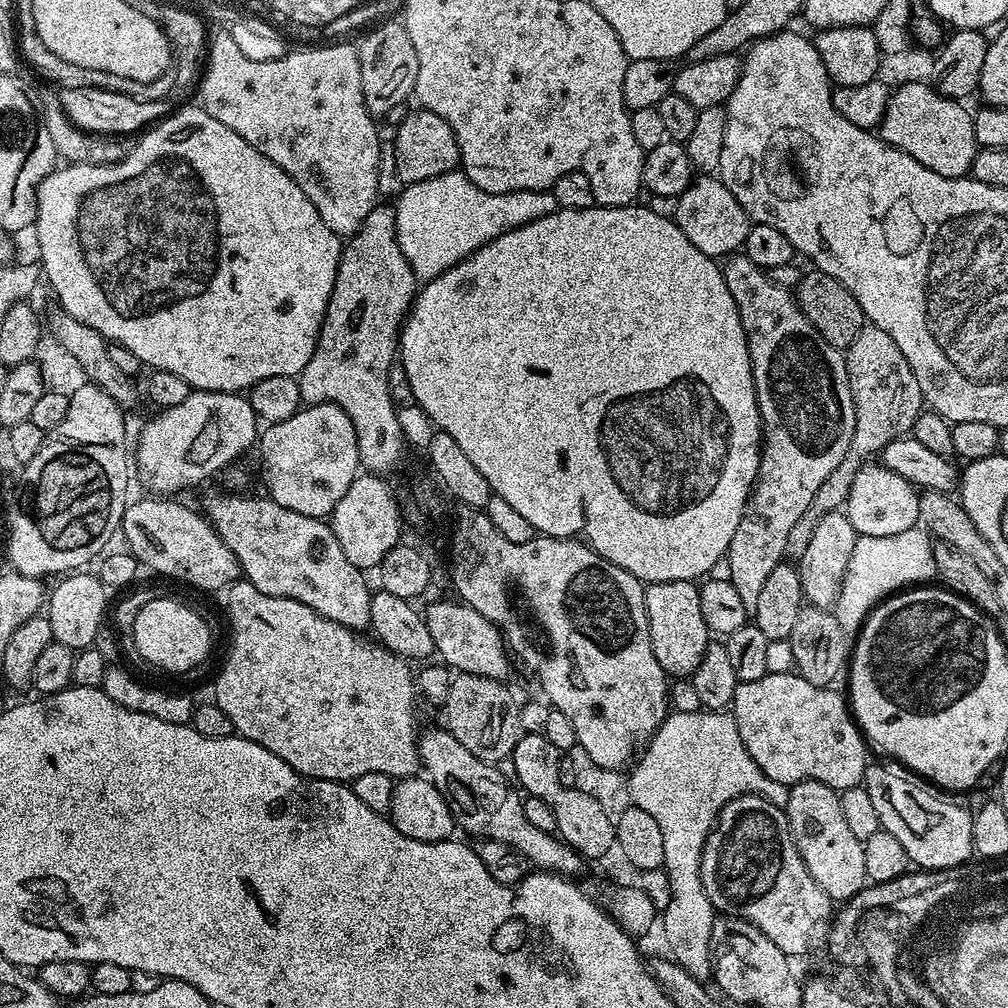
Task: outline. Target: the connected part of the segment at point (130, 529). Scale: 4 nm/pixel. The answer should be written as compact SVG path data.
M148 498L152 500L133 499L128 507L124 509L124 523L122 525L122 537L126 543L127 551L131 552L145 569L153 568L156 572L161 572L164 576L169 576L172 580L181 580L184 584L189 584L192 588L201 588L204 592L219 593L221 588L228 584L233 584L235 580L241 579L242 573L238 558L222 542L222 538L216 533L212 526L212 521L207 516L196 512L192 508L187 508L184 504L179 504L176 498Z

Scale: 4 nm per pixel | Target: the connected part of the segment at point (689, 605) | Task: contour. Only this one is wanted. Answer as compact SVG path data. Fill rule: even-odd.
M690 580L649 583L644 589L644 605L650 626L650 646L654 646L654 658L658 658L658 666L662 666L670 678L690 678L694 670L698 670L698 662L702 662L702 654L706 654L710 643L710 633L702 618L699 587Z

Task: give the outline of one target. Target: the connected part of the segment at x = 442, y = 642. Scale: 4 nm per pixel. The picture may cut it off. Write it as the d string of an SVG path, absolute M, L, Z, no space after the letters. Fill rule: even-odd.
M436 600L422 612L426 626L430 630L430 638L434 638L435 655L449 669L456 672L478 674L501 682L507 681L514 660L508 645L504 643L504 635L496 625L482 618L478 610L463 602L452 600Z

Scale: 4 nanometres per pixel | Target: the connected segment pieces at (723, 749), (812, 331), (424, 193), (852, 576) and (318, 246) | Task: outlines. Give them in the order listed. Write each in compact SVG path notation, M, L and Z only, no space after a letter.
M724 710L669 711L668 717L661 722L660 729L652 736L651 743L631 772L632 777L628 776L626 781L632 795L632 804L646 810L646 814L650 814L662 830L663 870L670 878L670 906L666 906L666 910L662 913L664 940L669 948L667 951L671 959L681 964L693 978L701 982L711 981L712 931L718 913L713 908L710 898L706 898L706 886L702 886L700 877L704 843L716 824L716 815L724 809L726 802L739 796L754 794L765 796L770 803L782 806L788 800L789 785L774 782L774 778L767 776L758 766L758 762L750 758L750 750L742 746L742 738L738 734L734 718Z
M743 254L729 255L723 261L722 271L726 278L726 290L730 290L742 318L762 425L760 475L752 486L752 495L748 497L742 522L738 522L734 538L730 538L726 557L730 562L730 580L734 590L738 590L739 597L749 610L755 610L762 586L766 578L770 578L770 570L785 559L787 539L794 522L805 514L818 488L842 461L854 438L855 408L847 380L845 353L818 334L810 318L806 318L796 303L795 295L774 283L765 269L750 262L750 258Z
M462 170L438 174L438 178L426 178L404 186L395 197L394 207L396 241L420 282L442 275L470 253L486 246L486 242L557 209L556 199L550 190L490 194L474 186Z
M923 527L902 530L902 534L890 534L882 538L861 536L850 554L848 573L840 587L834 611L842 630L849 634L859 633L869 612L885 598L907 589L909 586L928 582L936 576L936 563L932 553L933 537Z
M193 106L193 108L184 108L181 112L173 111L155 126L149 127L139 139L133 143L132 152L122 162L106 166L86 166L85 164L60 166L51 172L36 190L34 233L36 232L36 244L40 247L38 263L42 269L43 279L46 284L48 280L57 302L64 307L61 309L67 315L78 318L78 322L86 322L86 326L98 330L98 334L102 334L105 340L126 346L126 350L130 350L130 354L134 354L134 358L138 358L141 365L152 370L170 370L170 374L178 374L178 378L186 378L186 382L191 388L198 392L243 393L245 390L253 388L258 382L262 382L262 378L299 377L306 362L310 362L320 337L320 327L324 321L326 306L330 302L330 294L334 290L336 281L336 271L340 265L341 237L336 236L334 230L330 230L330 226L326 226L326 222L322 222L322 214L318 214L318 210L314 210L314 202L310 202L310 198L306 198L306 194L302 194L302 186L298 186L298 182L294 182L294 178L290 178L290 174L286 174L286 170L282 170L274 162L270 162L270 158L266 158L266 154L258 154L258 150L254 150L254 146L250 146L250 142L246 142L246 138L234 134L234 130L230 130L230 126L222 126L222 122L218 122L218 118L210 118L210 114L206 114L206 110L202 107Z

